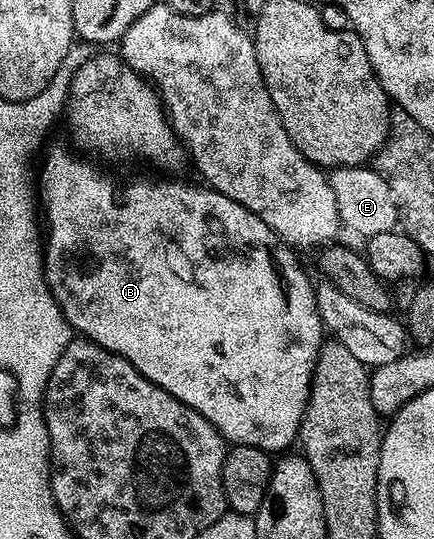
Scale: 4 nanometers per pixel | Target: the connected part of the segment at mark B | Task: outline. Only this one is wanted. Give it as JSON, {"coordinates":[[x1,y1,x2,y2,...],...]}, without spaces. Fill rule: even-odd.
{"coordinates":[[57,147,54,151,47,152,41,163,39,207,43,212,45,230,45,280,59,309,65,314,66,321,78,336,90,339,95,345,123,357,135,365,135,369,139,369,147,381,159,385,171,393,171,397,198,411,220,433,222,439,230,444,263,449,270,453,288,452,292,448,289,446,292,443,294,446,301,434,303,413,309,400,309,386,313,383,317,353,323,342,317,292,314,284,309,284,300,261,293,256,296,255,294,248,281,242,281,238,263,221,259,221,255,213,243,209,243,205,231,201,231,197,223,197,223,193,214,191,208,185,196,187,193,183,172,183,169,179,137,179,134,183,127,184,122,189,121,196,117,196,116,185,107,176,100,175,91,164,84,163,80,154,77,155]]}

